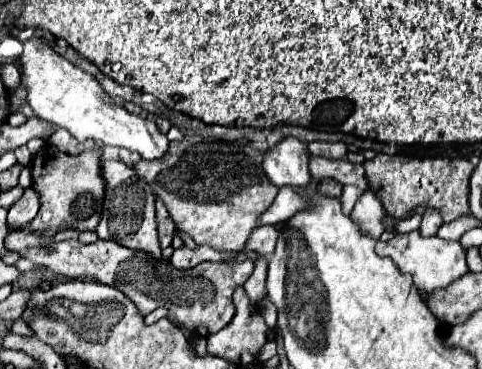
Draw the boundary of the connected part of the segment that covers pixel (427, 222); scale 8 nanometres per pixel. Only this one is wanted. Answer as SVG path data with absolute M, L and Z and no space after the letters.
M427 206L425 212L423 212L423 220L421 220L419 232L421 232L421 236L433 236L433 234L437 234L437 230L439 230L441 224L443 224L441 212Z

